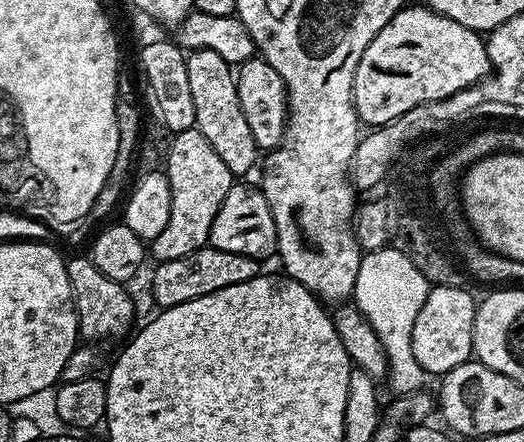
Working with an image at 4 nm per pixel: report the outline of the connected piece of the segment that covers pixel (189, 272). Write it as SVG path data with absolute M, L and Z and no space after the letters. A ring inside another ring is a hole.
M209 246L196 250L184 258L163 260L157 267L154 277L150 280L150 288L154 291L154 300L158 303L159 309L180 306L204 294L212 294L224 286L236 286L240 282L248 282L260 272L259 261L244 254L232 254Z

